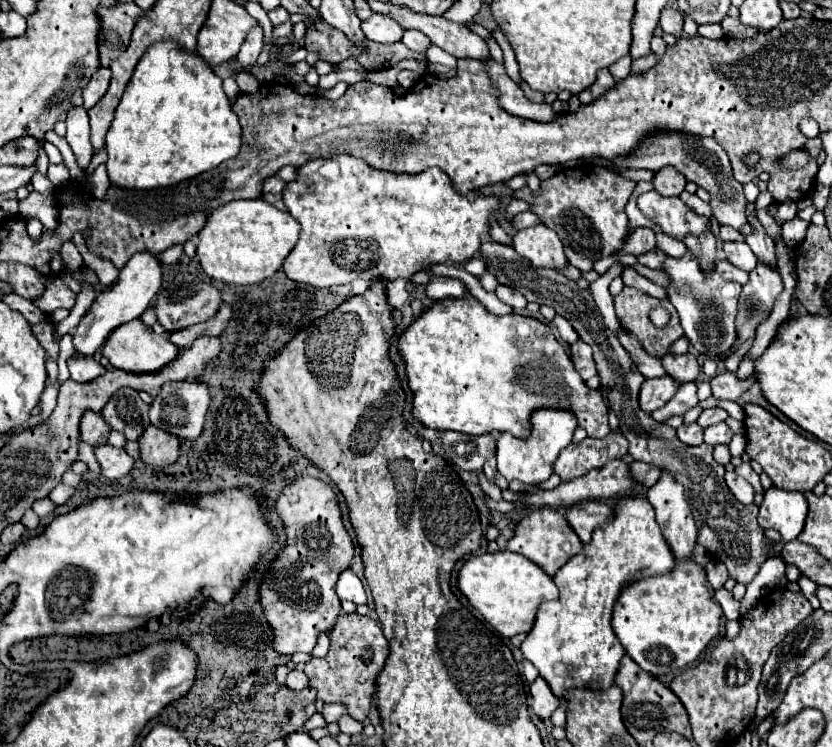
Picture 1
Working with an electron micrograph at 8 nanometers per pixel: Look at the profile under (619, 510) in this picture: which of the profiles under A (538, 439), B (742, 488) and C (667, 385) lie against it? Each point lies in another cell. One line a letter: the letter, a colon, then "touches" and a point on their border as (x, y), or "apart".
A: apart
B: apart
C: apart

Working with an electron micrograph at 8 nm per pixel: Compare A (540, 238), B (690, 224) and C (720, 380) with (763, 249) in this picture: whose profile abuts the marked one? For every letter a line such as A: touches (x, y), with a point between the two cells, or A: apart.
A: apart
B: apart
C: apart

